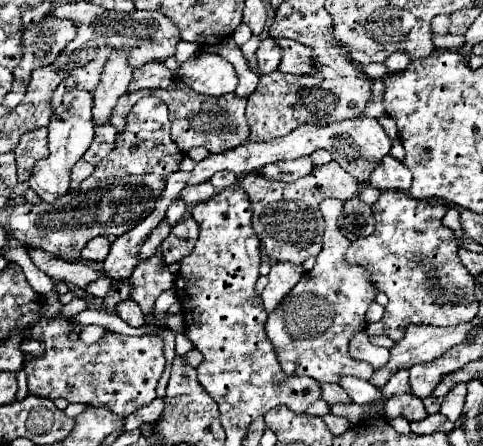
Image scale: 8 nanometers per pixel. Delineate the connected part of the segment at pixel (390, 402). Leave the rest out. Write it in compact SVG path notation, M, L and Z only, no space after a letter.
M396 394L388 398L384 404L384 412L388 418L404 416L408 422L422 420L426 416L426 410L422 408L422 400L414 394L400 394L400 396Z

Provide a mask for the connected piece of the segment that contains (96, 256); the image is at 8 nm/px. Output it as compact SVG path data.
M104 236L94 238L82 250L82 260L86 260L86 262L104 262L106 256L108 256L108 250L110 250L110 244Z

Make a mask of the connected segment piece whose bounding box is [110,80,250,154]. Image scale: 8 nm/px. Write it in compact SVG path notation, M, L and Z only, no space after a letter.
M174 80L170 84L170 88L162 90L162 88L152 88L152 90L140 90L140 92L130 92L126 96L122 96L122 100L118 100L118 104L114 106L114 112L110 116L110 122L116 126L118 132L122 132L126 116L130 112L130 106L136 104L142 96L156 96L160 100L168 100L168 110L170 110L170 124L172 124L172 134L170 138L174 140L174 144L180 148L180 152L188 152L192 146L206 146L210 152L220 154L226 152L230 148L236 148L238 144L246 142L250 136L250 128L246 122L246 98L232 94L220 96L220 98L208 98L208 96L198 96L196 92L190 92L190 88L186 88L186 84L182 84L182 80Z

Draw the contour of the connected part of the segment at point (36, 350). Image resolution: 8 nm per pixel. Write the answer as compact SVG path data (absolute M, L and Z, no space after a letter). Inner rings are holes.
M22 340L22 352L41 357L45 348L38 340Z

